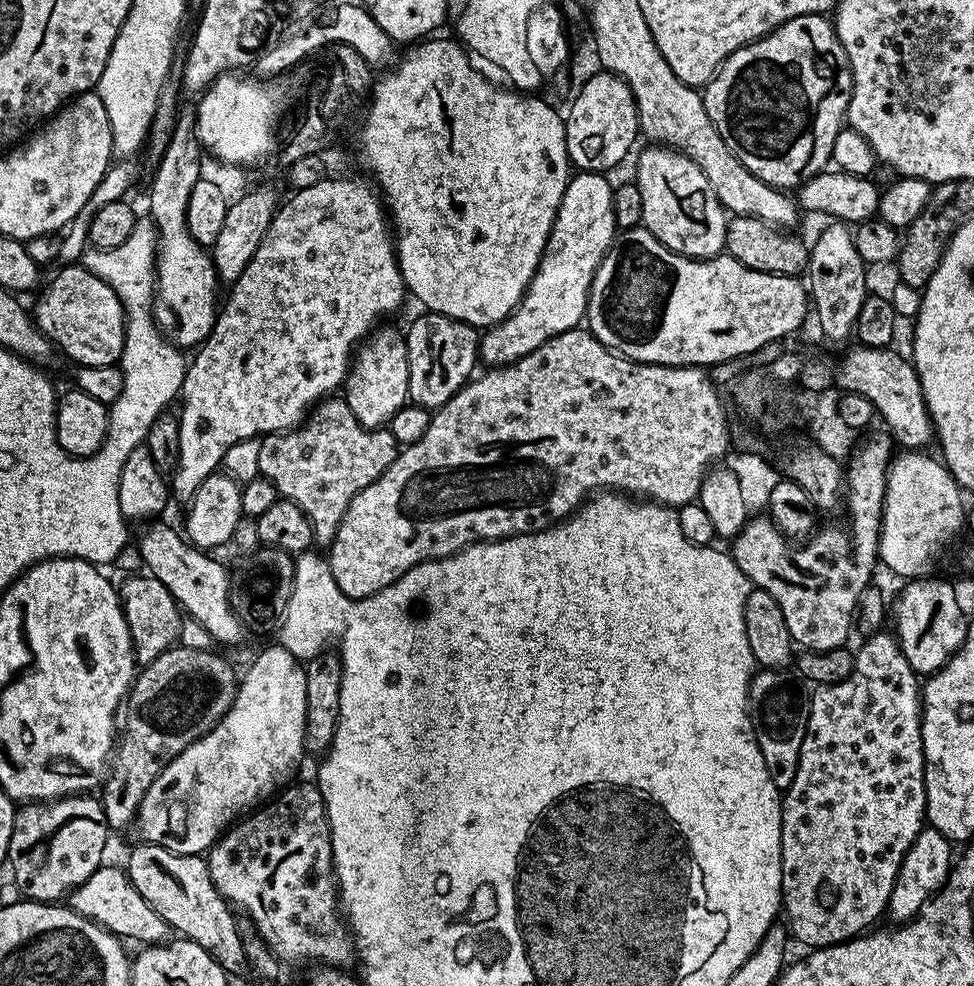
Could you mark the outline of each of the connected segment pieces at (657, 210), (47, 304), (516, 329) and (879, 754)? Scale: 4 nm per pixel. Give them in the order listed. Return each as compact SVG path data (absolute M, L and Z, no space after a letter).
M648 146L636 164L634 183L642 194L643 227L654 233L671 252L707 258L721 255L728 239L726 209L714 194L703 170L672 146Z
M64 266L36 300L34 319L57 349L73 360L73 365L86 367L116 364L126 352L124 346L124 307L102 278L87 272L83 266Z
M577 171L569 179L562 202L556 211L556 221L552 223L548 244L544 247L544 256L536 268L534 278L528 283L528 290L521 298L520 305L503 322L493 324L479 337L478 356L483 363L485 360L488 366L513 364L526 354L538 350L538 346L542 346L550 338L569 332L585 319L588 297L592 294L592 280L596 276L596 271L600 269L604 255L608 253L608 249L612 247L618 236L614 210L614 184L611 184L608 178L607 175L599 172Z
M876 634L867 640L860 650L856 650L852 670L847 678L832 684L817 685L806 708L804 720L804 739L800 741L800 757L798 770L794 774L794 782L783 793L780 809L782 810L782 897L783 915L788 915L786 928L793 941L801 940L809 944L809 949L829 948L831 944L843 944L845 940L861 935L871 929L885 911L892 888L896 884L896 876L900 872L900 864L904 860L908 847L916 840L926 820L924 807L924 743L920 733L922 719L922 694L918 674L909 664L909 660L900 649L895 637Z

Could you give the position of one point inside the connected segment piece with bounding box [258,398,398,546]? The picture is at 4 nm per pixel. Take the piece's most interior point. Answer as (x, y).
(322, 464)

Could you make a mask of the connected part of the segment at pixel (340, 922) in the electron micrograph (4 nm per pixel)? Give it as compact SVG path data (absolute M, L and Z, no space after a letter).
M315 783L291 784L261 803L251 814L237 819L208 849L206 859L210 878L230 905L237 909L240 907L249 916L245 917L279 961L310 960L320 964L348 966L354 960L354 937L338 907L328 809Z

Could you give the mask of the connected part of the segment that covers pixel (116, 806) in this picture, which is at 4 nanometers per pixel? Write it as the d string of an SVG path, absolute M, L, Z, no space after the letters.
M167 648L158 658L139 669L133 679L132 686L122 704L122 724L128 727L128 733L119 737L114 748L114 755L110 760L110 767L102 780L102 803L104 805L104 819L109 825L116 826L123 820L131 821L136 815L140 798L154 782L164 765L172 757L177 756L192 741L199 740L224 716L229 705L236 696L238 687L238 672L235 672L216 652L207 652L204 648Z

